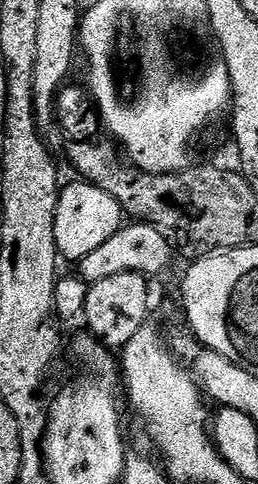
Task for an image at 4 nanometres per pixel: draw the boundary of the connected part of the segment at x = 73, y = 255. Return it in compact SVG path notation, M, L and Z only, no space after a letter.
M75 178L72 184L64 183L57 202L57 218L53 222L53 238L57 242L57 250L64 261L78 262L85 254L97 250L125 223L125 213L117 198L101 190L100 186L90 181Z

